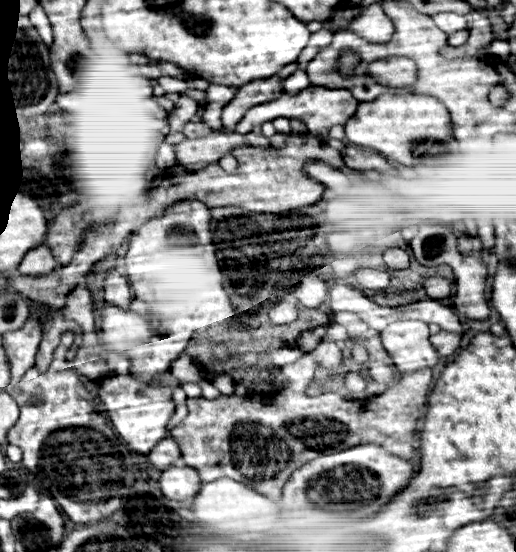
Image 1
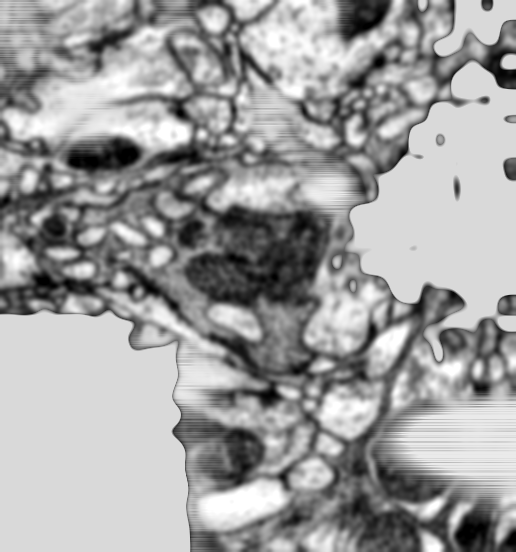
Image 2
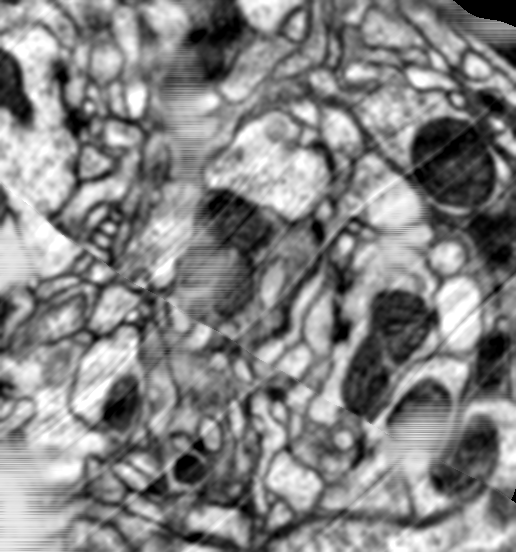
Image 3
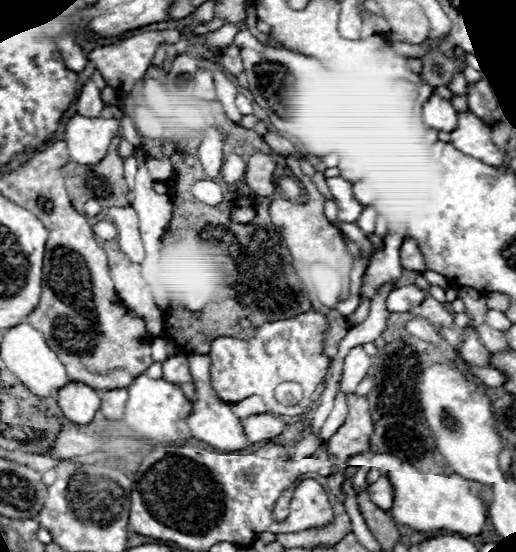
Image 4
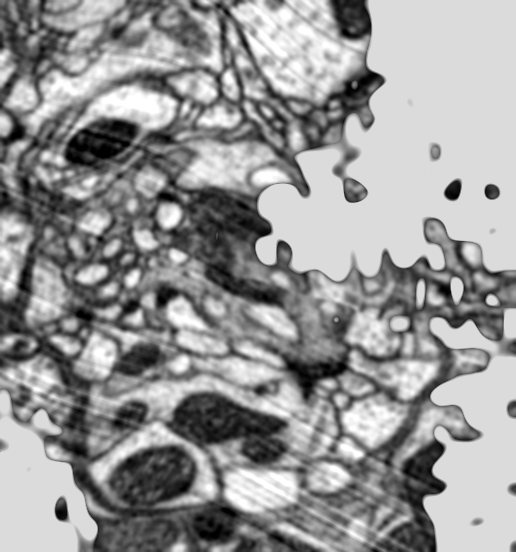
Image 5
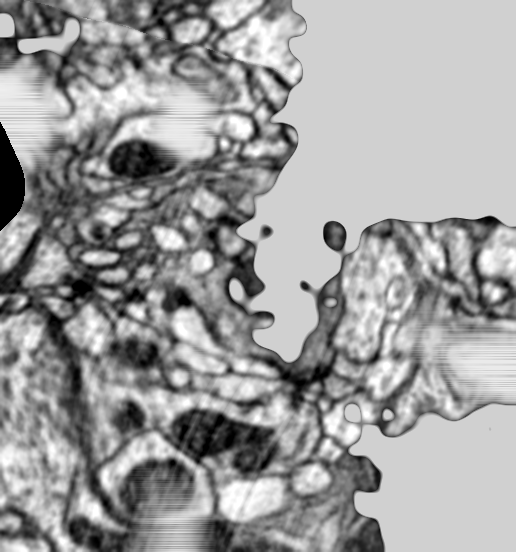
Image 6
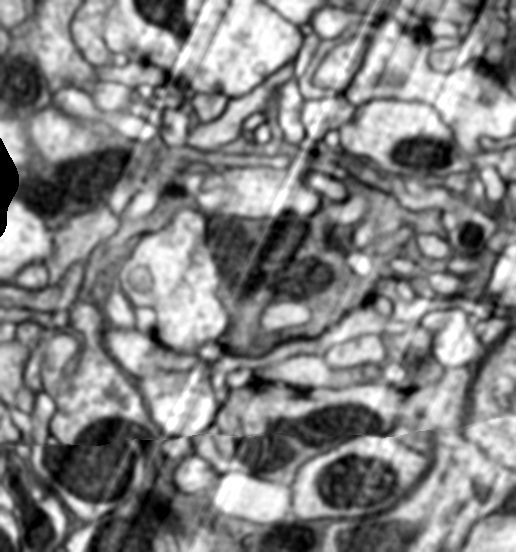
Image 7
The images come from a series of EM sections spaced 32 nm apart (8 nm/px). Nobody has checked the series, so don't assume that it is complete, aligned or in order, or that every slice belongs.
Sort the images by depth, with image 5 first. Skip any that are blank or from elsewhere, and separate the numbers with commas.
5, 6, 4, 2, 7, 3, 1

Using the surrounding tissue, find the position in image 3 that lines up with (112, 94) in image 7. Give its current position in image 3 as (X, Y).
(104, 58)

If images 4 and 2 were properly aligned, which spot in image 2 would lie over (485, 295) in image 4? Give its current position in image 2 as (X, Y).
(382, 60)

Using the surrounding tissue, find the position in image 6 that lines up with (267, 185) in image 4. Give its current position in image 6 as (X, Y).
(221, 204)

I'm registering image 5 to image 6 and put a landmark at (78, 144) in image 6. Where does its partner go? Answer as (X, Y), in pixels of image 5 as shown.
(38, 136)

